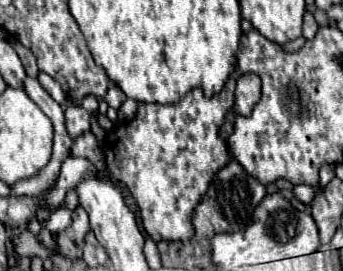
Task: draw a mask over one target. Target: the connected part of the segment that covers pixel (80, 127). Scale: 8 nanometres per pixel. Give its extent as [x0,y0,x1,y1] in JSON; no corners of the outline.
[65,105,91,139]

